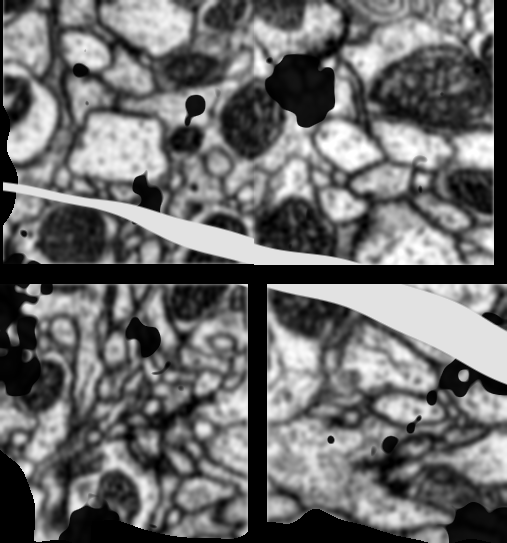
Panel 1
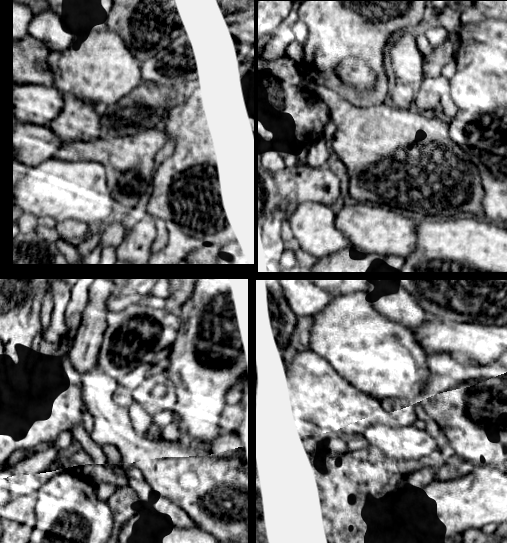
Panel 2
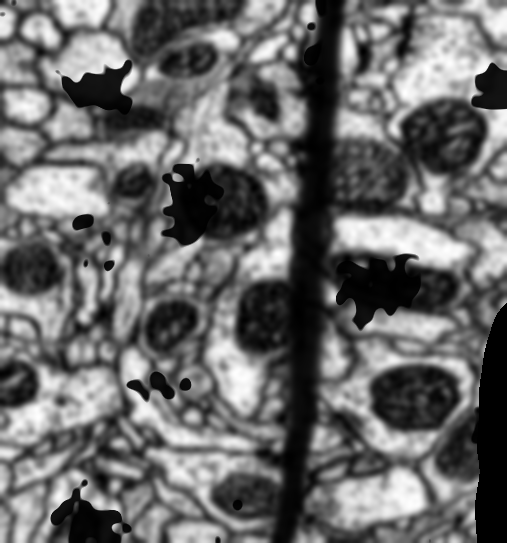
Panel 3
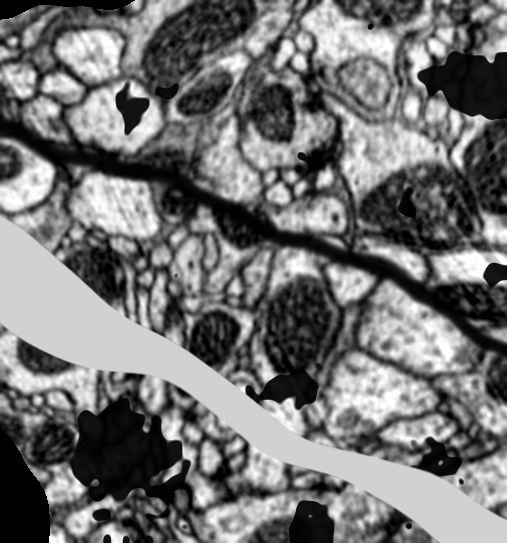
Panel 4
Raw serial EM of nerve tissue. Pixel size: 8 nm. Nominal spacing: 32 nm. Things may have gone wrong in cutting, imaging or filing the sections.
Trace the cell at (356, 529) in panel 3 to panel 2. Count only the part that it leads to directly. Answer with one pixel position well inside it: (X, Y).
(447, 509)

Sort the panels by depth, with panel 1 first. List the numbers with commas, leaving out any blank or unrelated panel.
1, 4, 2, 3

